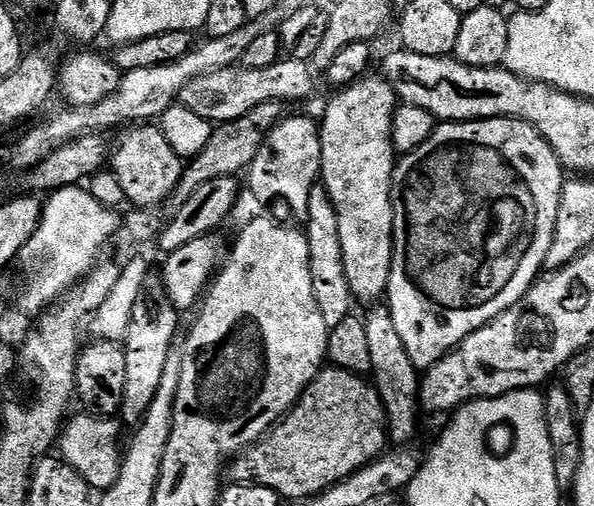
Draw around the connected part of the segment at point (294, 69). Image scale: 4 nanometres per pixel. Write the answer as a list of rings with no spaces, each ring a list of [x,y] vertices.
[[[281,58],[274,66],[265,68],[223,68],[210,74],[202,74],[202,78],[194,78],[194,82],[180,91],[179,103],[194,110],[198,118],[206,118],[213,126],[219,126],[250,114],[254,106],[262,106],[266,102],[304,100],[315,90],[316,79],[318,76],[313,65],[304,60]]]

